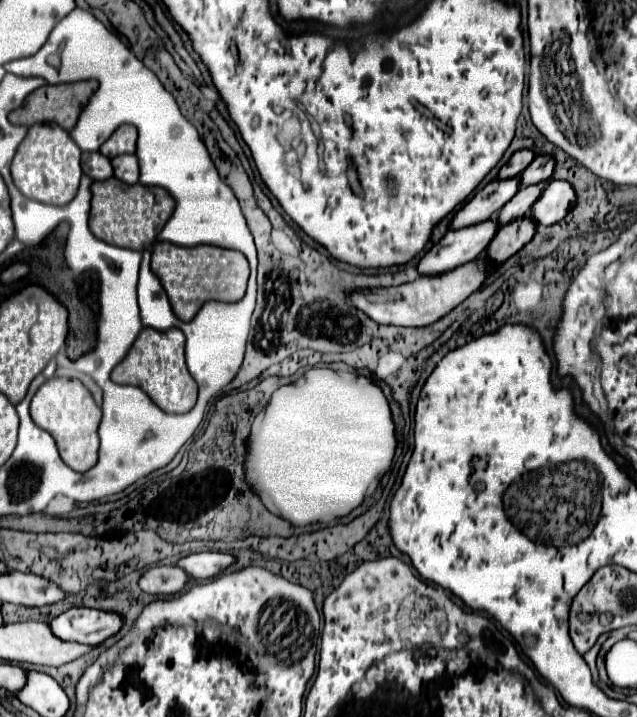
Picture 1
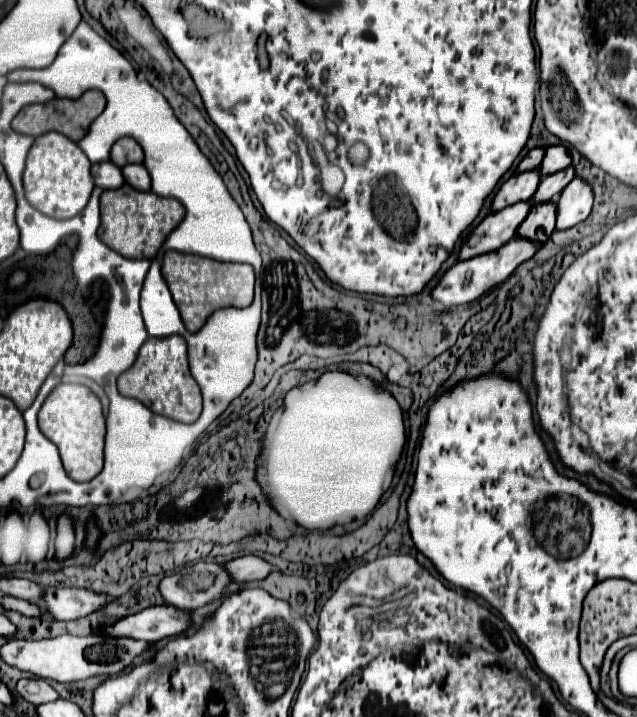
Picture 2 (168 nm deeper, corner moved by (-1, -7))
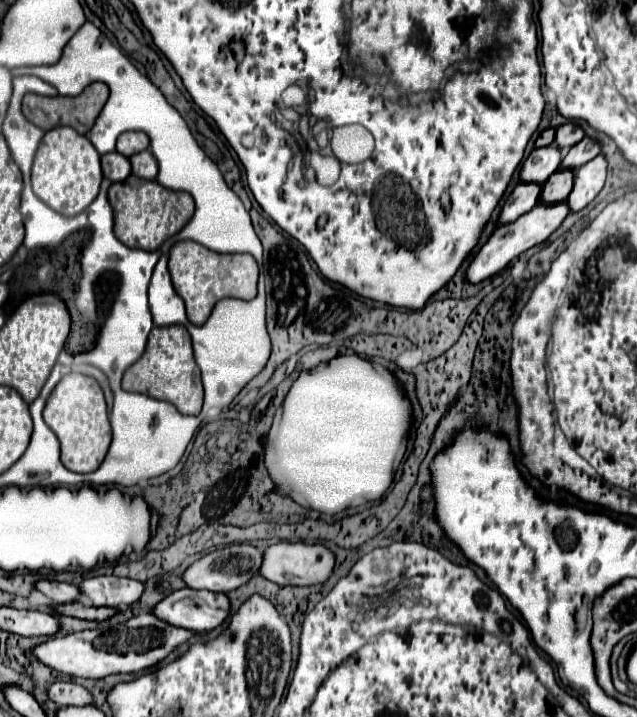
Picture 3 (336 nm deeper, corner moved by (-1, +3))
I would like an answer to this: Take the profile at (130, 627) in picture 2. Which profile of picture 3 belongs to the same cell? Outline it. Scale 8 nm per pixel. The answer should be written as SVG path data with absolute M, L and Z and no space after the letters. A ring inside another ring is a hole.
M183 588L161 600L153 614L165 622L195 632L215 630L229 616L231 602L223 592Z

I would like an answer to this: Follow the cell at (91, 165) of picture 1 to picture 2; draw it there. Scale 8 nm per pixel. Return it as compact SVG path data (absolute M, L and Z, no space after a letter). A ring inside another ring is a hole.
M109 160L101 162L101 164L93 164L91 166L91 176L95 180L95 186L99 186L103 190L113 190L113 188L119 188L123 184L121 168L115 166Z

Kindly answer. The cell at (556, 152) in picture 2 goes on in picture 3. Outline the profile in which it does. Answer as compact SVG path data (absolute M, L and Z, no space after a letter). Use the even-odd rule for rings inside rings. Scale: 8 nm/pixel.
M569 122L569 124L563 124L563 126L557 128L555 144L557 144L559 148L571 148L571 146L575 146L583 136L585 136L583 128Z

